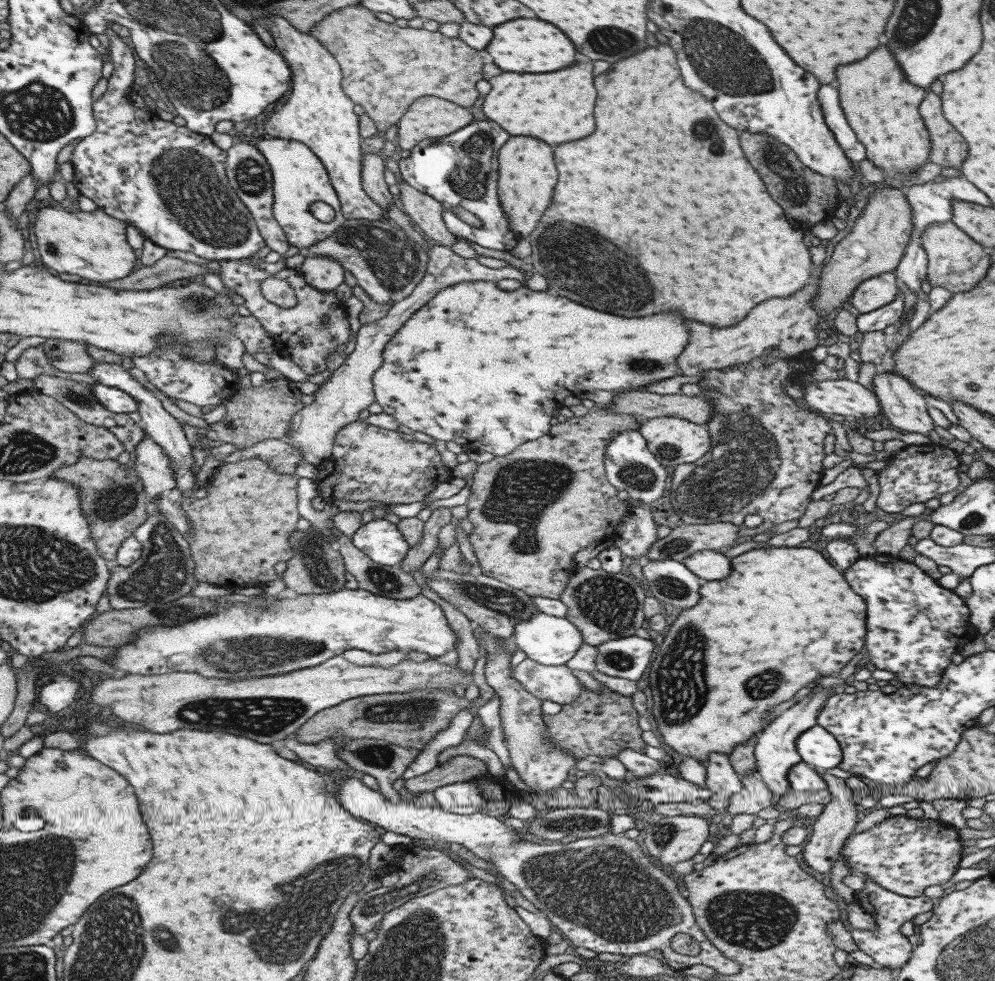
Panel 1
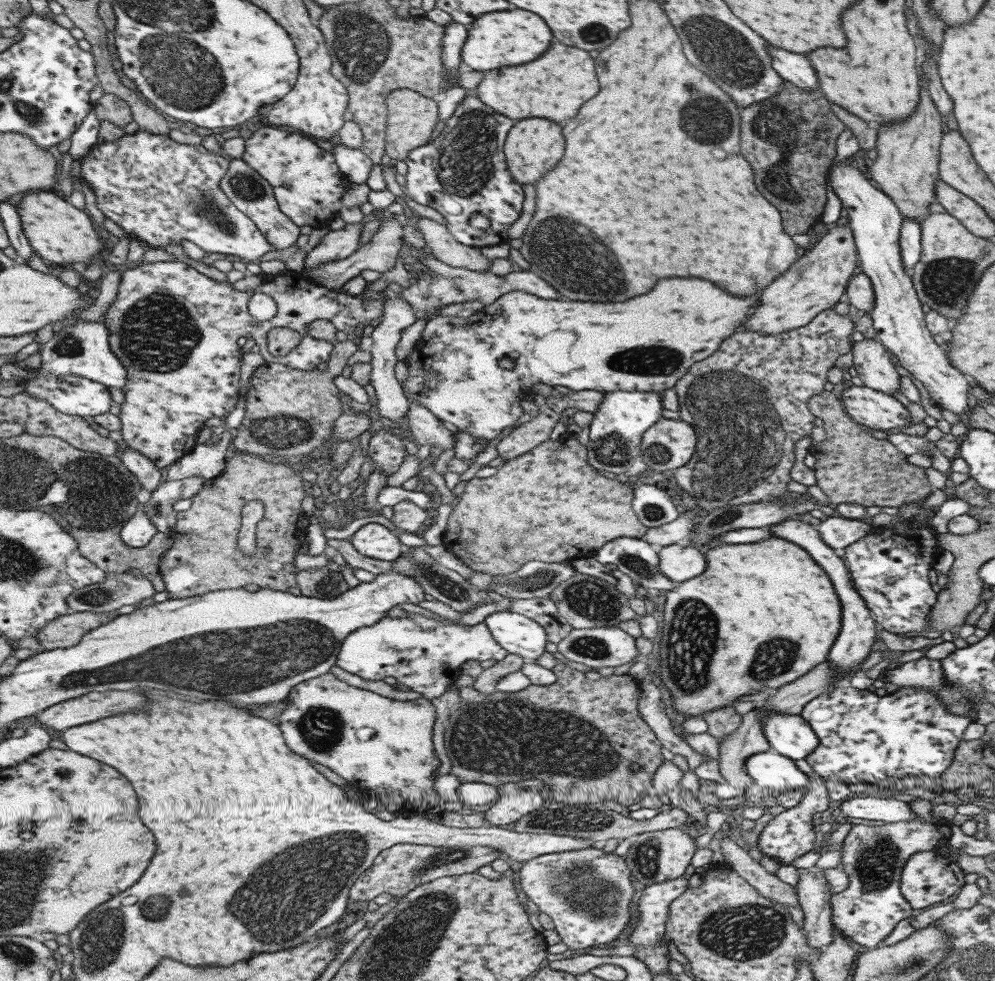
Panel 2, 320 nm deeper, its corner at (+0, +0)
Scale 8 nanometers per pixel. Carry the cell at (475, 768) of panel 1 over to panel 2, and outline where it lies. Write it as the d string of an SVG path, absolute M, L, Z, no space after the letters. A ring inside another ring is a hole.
M557 662L552 667L552 673L555 675L555 682L547 686L530 684L517 692L504 693L495 691L491 694L483 695L470 703L461 703L457 708L451 708L443 733L443 747L451 762L449 774L457 776L459 784L479 782L495 788L509 782L535 779L550 788L546 791L547 801L562 802L573 811L579 811L582 806L588 803L603 804L605 801L611 801L623 806L639 803L646 795L647 789L651 787L652 776L655 773L655 769L661 765L663 758L660 754L660 742L638 713L638 698L640 697L638 682L627 674L609 675L600 677L597 680L589 680L585 677L584 671L580 667L569 663L565 665L563 662Z

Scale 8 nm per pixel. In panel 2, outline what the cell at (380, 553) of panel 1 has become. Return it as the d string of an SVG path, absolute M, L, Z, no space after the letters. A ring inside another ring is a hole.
M377 519L357 523L348 541L357 553L375 560L396 560L404 549L395 530Z

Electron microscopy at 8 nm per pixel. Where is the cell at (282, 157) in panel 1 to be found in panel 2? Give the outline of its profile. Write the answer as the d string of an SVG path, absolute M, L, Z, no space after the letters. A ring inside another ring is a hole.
M261 126L244 140L241 159L269 183L278 209L298 227L303 224L312 228L325 226L337 215L341 195L349 187L347 178L338 172L333 155L301 133Z

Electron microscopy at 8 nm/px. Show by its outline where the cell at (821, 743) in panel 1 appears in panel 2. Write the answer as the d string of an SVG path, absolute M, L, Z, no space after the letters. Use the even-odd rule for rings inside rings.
M771 711L760 723L770 749L790 760L805 760L819 746L815 733L799 715Z

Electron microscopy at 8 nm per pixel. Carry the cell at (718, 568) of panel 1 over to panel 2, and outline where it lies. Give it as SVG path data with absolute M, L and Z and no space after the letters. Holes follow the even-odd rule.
M671 546L657 549L658 569L662 576L680 583L699 576L705 568L703 551L691 546Z

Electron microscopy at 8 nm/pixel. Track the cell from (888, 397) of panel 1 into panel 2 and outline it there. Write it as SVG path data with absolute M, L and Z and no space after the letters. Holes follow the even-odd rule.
M856 336L850 350L852 367L863 385L892 397L895 392L900 392L900 376L889 359L888 351L878 341Z

